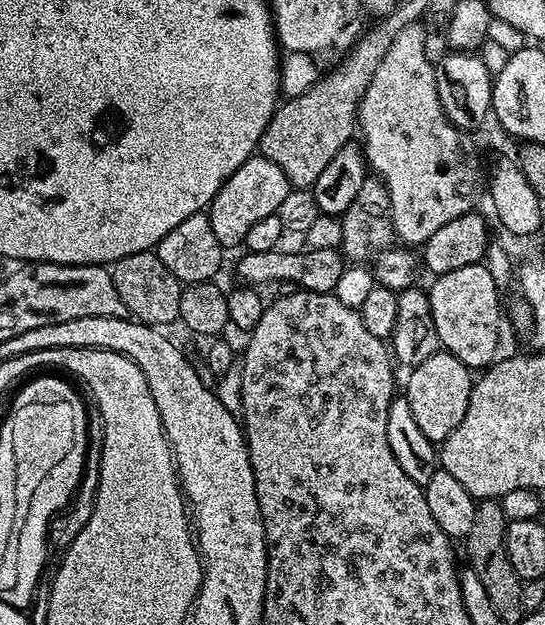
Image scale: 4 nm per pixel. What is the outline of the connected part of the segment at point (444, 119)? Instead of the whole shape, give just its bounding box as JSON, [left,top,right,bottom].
[358,24,486,247]

